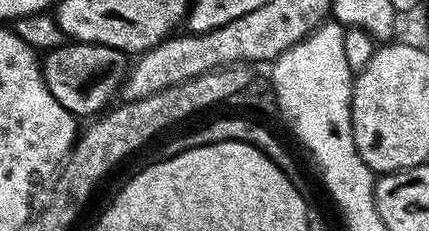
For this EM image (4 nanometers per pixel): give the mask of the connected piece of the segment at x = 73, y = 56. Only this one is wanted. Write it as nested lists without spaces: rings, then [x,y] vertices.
[[[85,41],[65,43],[59,49],[50,49],[43,54],[42,68],[44,82],[46,87],[50,87],[54,99],[58,99],[66,111],[84,119],[107,110],[113,104],[124,80],[126,57],[114,47],[91,45]]]

